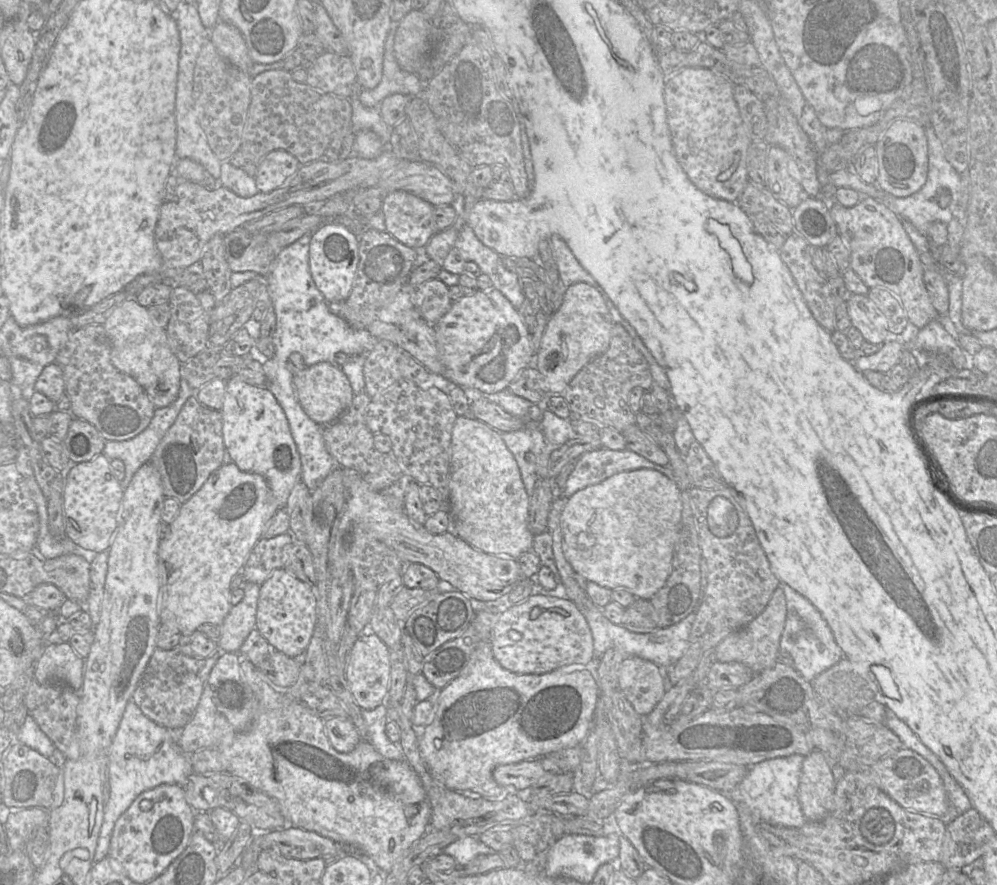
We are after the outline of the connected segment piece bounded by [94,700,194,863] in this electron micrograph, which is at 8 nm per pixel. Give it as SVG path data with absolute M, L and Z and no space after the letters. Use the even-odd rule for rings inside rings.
M132 700L127 703L108 749L110 795L104 802L103 823L94 854L95 863L108 856L115 823L138 795L161 784L184 786L189 776L194 773L190 754L179 748L176 732L178 731L171 731L152 721Z

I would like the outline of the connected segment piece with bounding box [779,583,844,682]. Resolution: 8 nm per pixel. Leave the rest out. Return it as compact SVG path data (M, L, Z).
M780 583L780 588L785 595L787 609L780 639L780 654L789 653L793 659L794 669L807 681L812 682L816 676L838 663L844 657L843 651L818 609L789 585Z

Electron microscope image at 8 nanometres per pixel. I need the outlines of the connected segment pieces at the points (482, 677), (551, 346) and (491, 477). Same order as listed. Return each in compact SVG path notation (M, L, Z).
M480 641L476 645L467 665L463 668L459 676L440 690L438 707L436 713L434 714L434 718L429 725L425 726L424 734L418 742L420 754L424 757L432 777L437 777L445 788L457 792L476 793L489 800L502 800L508 794L514 792L507 787L500 786L495 781L493 778L493 770L500 765L533 760L565 748L582 745L592 728L598 699L598 684L594 676L588 670L573 672L569 669L557 669L543 674L515 673L502 667L494 658L490 641Z
M576 282L567 287L560 308L547 321L534 359L534 365L544 380L546 397L563 395L579 370L608 349L613 325L602 295L593 286Z
M472 415L458 416L451 436L448 511L452 516L452 530L477 550L516 560L533 545L534 535L529 529L529 503L530 497L518 464L501 433Z

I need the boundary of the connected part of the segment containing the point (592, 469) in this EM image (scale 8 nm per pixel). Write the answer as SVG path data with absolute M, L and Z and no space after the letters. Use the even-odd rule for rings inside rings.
M599 448L582 454L569 475L562 495L566 498L580 489L597 484L606 478L622 472L640 468L654 469L670 479L674 473L669 465L655 464L634 451Z

